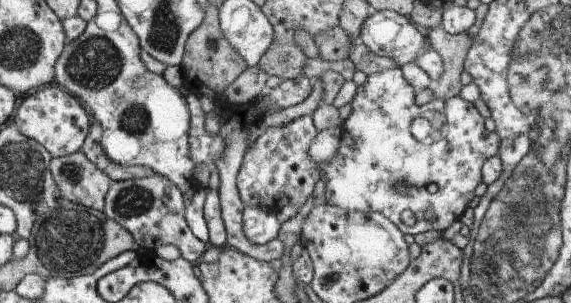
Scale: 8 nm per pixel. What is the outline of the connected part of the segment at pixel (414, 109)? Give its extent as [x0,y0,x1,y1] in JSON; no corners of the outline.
[318,67,501,235]

